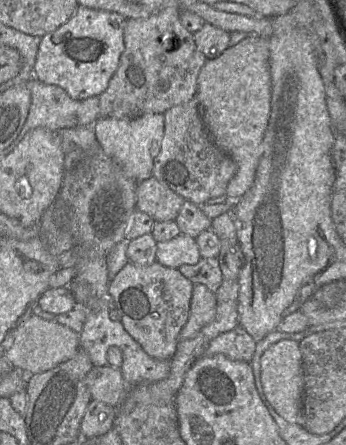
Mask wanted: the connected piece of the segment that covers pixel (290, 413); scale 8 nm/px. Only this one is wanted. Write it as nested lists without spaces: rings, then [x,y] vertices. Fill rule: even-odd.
[[[290,339],[278,341],[263,353],[260,363],[261,383],[269,404],[286,421],[303,426],[304,374],[299,342]]]

